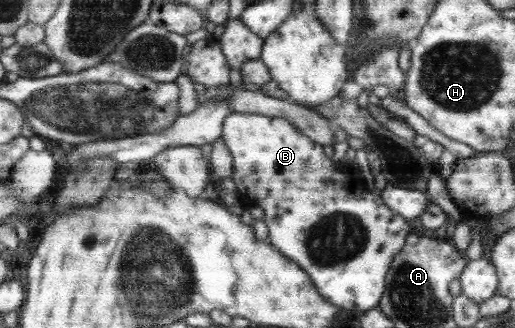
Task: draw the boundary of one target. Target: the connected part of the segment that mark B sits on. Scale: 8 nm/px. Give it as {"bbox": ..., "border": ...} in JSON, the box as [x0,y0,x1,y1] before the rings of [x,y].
{"bbox":[221,113,411,312],"border":[[[230,113],[222,125],[221,140],[233,157],[231,178],[236,183],[238,195],[246,194],[251,205],[264,209],[262,220],[268,227],[269,242],[306,272],[320,296],[346,310],[364,312],[379,306],[391,262],[411,232],[409,221],[382,204],[378,192],[366,192],[360,194],[360,198],[350,192],[332,192],[328,170],[334,168],[334,163],[327,158],[322,145],[314,143],[283,116]]]}

